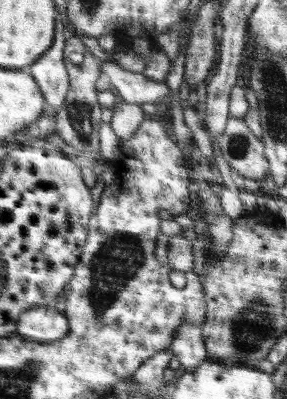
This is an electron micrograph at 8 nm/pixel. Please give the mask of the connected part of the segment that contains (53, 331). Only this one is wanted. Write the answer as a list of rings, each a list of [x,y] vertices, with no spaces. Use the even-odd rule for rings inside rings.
[[[53,305],[27,310],[16,321],[16,334],[34,342],[63,339],[69,331],[69,320]]]

